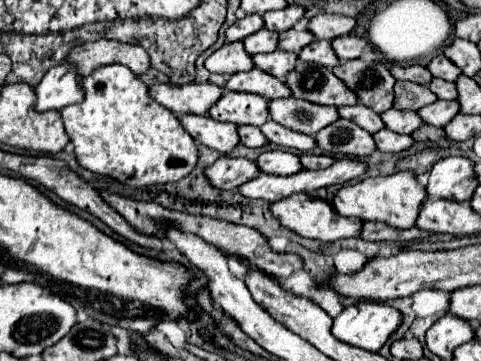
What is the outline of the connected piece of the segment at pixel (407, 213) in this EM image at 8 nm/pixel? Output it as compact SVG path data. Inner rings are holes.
M396 172L392 176L364 178L356 184L346 184L336 192L332 202L340 216L356 216L360 220L384 222L392 228L404 230L404 228L414 226L424 198L426 198L426 190L424 190L424 186L420 186L416 182L416 176L412 172Z

